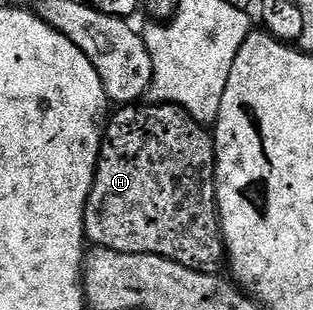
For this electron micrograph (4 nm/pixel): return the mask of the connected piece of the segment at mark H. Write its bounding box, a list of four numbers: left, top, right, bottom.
[86,104,226,274]

